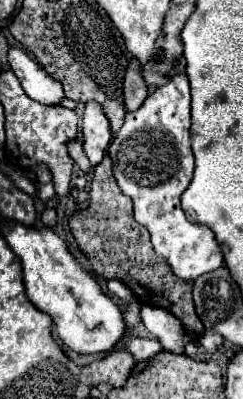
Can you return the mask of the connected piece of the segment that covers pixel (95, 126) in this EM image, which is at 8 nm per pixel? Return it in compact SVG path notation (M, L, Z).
M88 102L82 118L82 136L84 136L84 152L92 166L102 162L104 150L112 138L108 118L102 112L98 102Z

